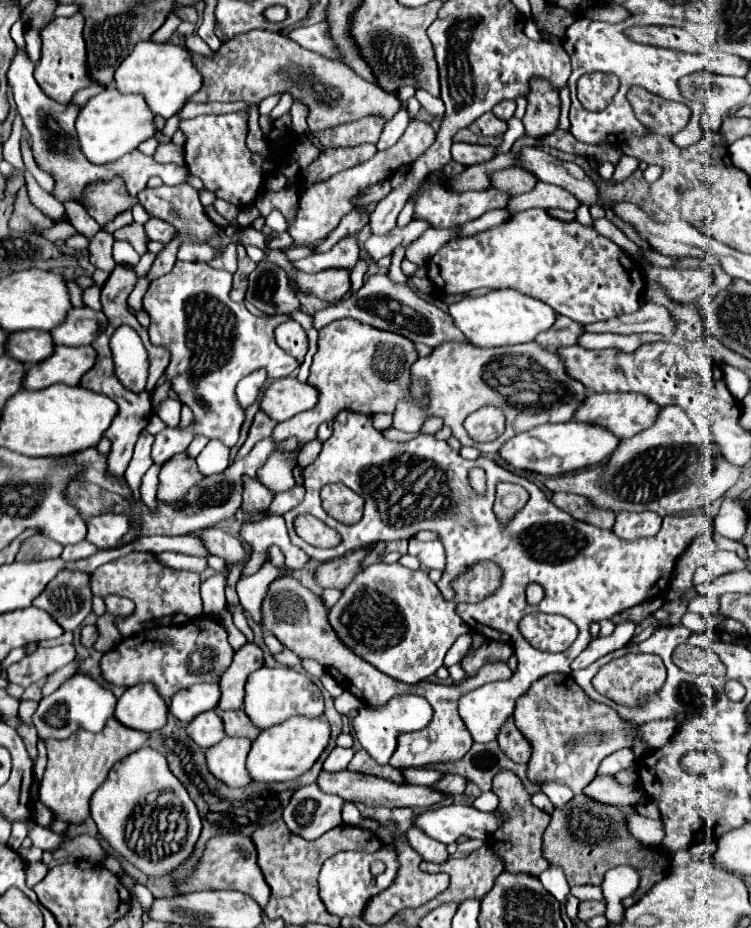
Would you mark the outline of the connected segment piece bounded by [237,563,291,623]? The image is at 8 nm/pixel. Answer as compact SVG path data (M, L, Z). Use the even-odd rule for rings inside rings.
M271 563L263 565L255 575L251 577L245 577L237 583L237 595L239 595L239 601L243 605L243 609L247 609L251 613L251 617L255 619L255 623L261 623L261 613L259 613L259 607L261 607L261 599L265 597L267 593L267 585L277 579L277 577L283 577L291 573L291 569L287 565L283 567L275 567Z

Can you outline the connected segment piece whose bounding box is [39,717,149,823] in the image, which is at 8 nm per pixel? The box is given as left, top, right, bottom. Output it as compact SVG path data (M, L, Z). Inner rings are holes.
M111 717L101 733L87 733L85 729L79 729L79 733L73 733L63 741L47 741L49 761L39 785L39 799L55 813L57 819L69 823L85 821L85 817L89 817L89 799L93 791L107 779L109 769L119 759L127 757L135 749L141 749L147 743L147 737L147 733L127 729L125 725L119 725L115 717Z

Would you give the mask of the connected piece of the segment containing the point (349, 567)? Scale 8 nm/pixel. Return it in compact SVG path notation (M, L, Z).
M375 545L371 547L365 547L361 551L355 551L355 553L349 553L349 555L343 555L339 559L333 559L333 561L327 561L327 563L321 563L321 567L317 569L315 577L319 579L319 583L327 589L327 587L337 587L337 589L345 589L349 585L349 581L355 579L355 573L359 569L363 569L363 559L369 555L369 551L373 549Z

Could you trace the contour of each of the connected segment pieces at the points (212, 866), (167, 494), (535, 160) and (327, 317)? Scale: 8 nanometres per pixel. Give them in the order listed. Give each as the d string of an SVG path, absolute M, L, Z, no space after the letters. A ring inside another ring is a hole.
M223 835L223 837L213 837L211 841L207 841L205 853L201 853L195 871L187 879L177 881L175 887L179 893L205 891L205 889L241 891L241 893L247 893L257 905L261 905L261 909L269 901L269 887L257 865L255 843L251 841L251 837L243 837L243 835Z
M179 453L163 463L159 471L159 491L157 497L165 503L175 503L183 499L189 487L201 481L203 475L197 471L195 459L187 457L187 453Z
M527 145L527 147L521 147L521 151L519 151L519 163L517 165L521 169L533 173L543 183L553 183L553 185L559 185L559 187L567 189L581 203L587 203L587 205L601 203L599 197L597 197L595 183L575 163L559 161L559 159L551 157L549 153L545 153L543 149Z
M373 275L369 279L369 283L364 283L361 289L357 293L353 293L349 299L339 301L337 305L329 305L323 311L317 311L313 315L315 329L321 329L327 323L345 319L345 317L357 319L361 323L367 323L367 325L383 329L383 331L399 333L399 335L411 339L413 343L425 343L429 347L437 347L443 341L467 343L467 337L463 337L463 333L459 333L459 329L455 329L455 323L451 321L449 313L445 313L439 307L435 307L433 303L421 299L417 293L411 291L411 287L391 283L387 275Z

